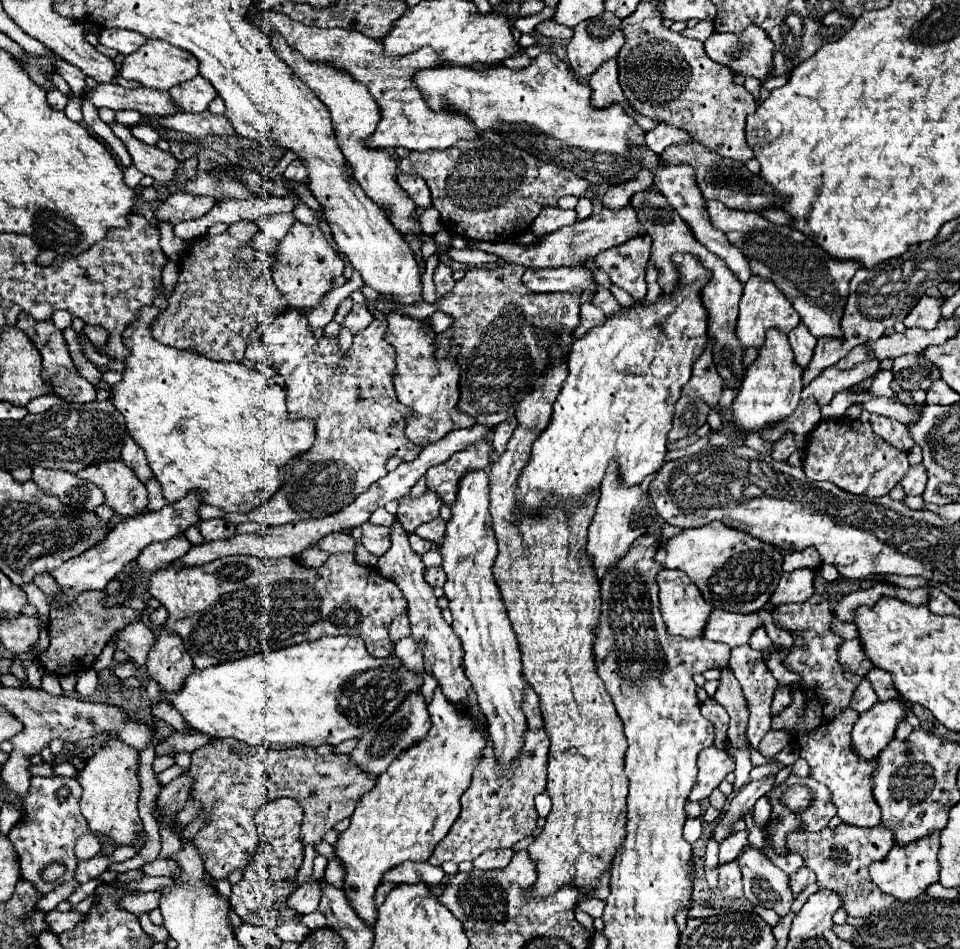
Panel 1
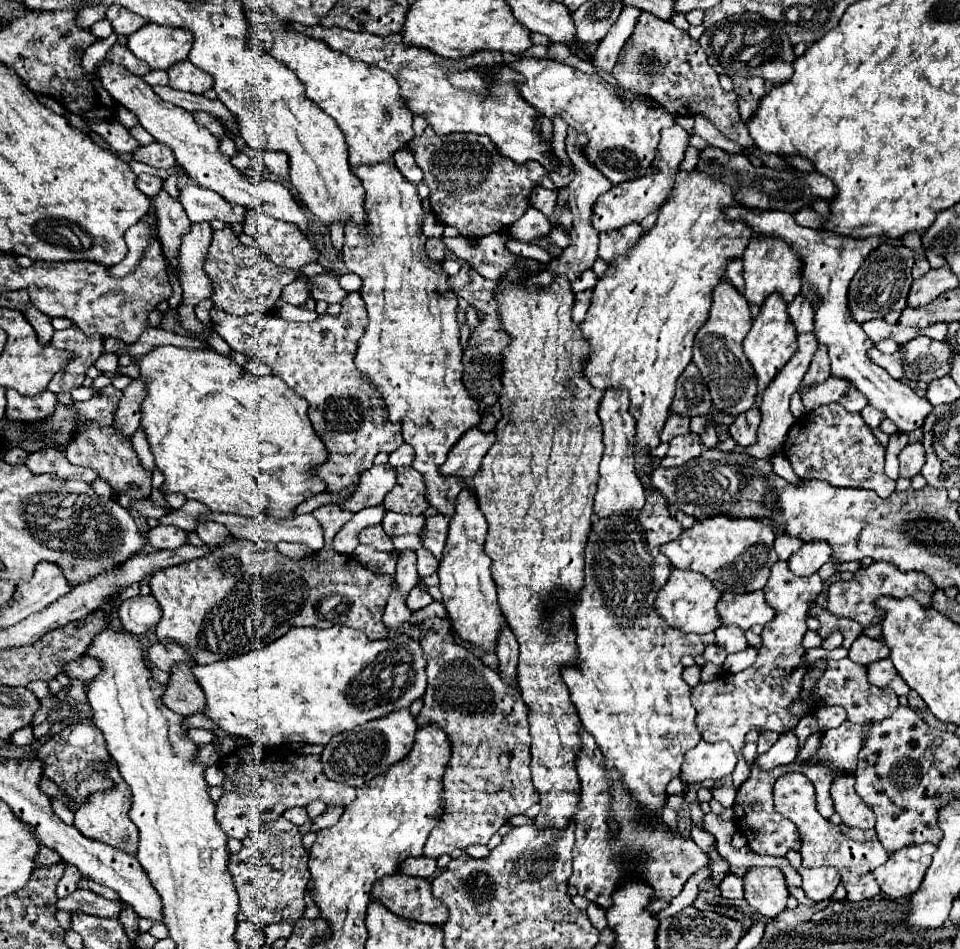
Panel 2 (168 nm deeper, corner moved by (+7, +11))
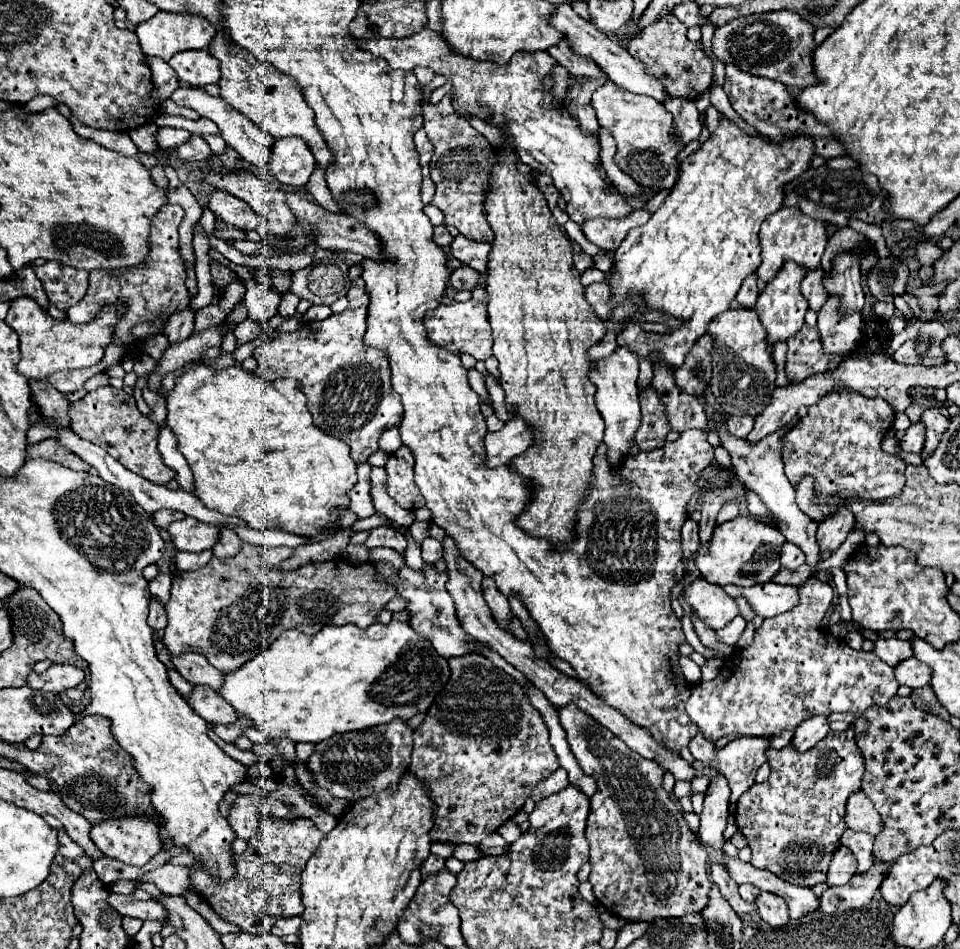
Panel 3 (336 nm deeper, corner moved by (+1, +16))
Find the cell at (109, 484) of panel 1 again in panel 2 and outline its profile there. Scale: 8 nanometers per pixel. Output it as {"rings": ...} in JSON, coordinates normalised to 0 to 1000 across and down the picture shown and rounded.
{"rings":[[[101,446],[89,448],[82,454],[82,458],[68,471],[68,479],[76,490],[99,494],[107,507],[111,507],[120,517],[130,519],[132,524],[149,526],[157,519],[157,498],[153,498],[147,492],[136,467],[130,465],[120,454],[118,448],[116,450],[107,450],[107,448],[101,448]]]}

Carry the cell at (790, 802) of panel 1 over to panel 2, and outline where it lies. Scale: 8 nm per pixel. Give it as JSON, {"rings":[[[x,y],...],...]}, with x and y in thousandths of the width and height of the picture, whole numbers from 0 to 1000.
{"rings":[[[818,815],[809,821],[805,829],[807,852],[828,867],[834,884],[836,914],[870,914],[874,916],[876,928],[882,937],[882,949],[893,952],[914,943],[918,937],[909,924],[909,916],[926,905],[920,890],[914,886],[911,874],[884,874],[882,869],[868,869],[859,865],[849,852],[849,831],[847,825],[836,815]]]}

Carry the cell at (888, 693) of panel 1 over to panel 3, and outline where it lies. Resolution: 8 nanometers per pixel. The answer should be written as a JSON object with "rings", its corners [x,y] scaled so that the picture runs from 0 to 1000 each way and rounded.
{"rings":[[[945,693],[936,702],[932,702],[932,714],[936,721],[945,721],[949,725],[959,725],[970,719],[970,704],[966,704],[966,700],[957,698],[953,693]]]}

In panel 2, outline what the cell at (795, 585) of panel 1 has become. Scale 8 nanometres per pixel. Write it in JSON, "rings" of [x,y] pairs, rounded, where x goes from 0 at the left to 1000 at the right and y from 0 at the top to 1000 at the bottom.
{"rings":[[[845,570],[839,572],[836,579],[826,583],[826,587],[820,591],[822,600],[830,608],[843,608],[847,606],[855,595],[864,591],[864,574],[859,570]]]}

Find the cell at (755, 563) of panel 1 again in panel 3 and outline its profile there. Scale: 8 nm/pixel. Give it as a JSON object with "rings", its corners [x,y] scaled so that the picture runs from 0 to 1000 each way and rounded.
{"rings":[[[768,544],[759,550],[753,550],[745,556],[743,569],[739,575],[730,575],[724,584],[724,594],[734,611],[741,615],[764,615],[764,617],[782,617],[782,615],[797,615],[801,613],[807,603],[814,599],[811,582],[818,571],[818,565],[782,544]]]}

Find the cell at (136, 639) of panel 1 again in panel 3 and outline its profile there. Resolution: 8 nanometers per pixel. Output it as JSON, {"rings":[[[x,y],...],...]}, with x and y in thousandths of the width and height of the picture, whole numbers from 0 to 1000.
{"rings":[[[195,687],[186,693],[180,693],[180,700],[184,704],[184,708],[197,719],[197,721],[207,721],[207,723],[218,723],[224,729],[228,729],[228,725],[232,723],[232,710],[222,704],[216,693],[211,693],[211,689],[203,689],[203,687]]]}

